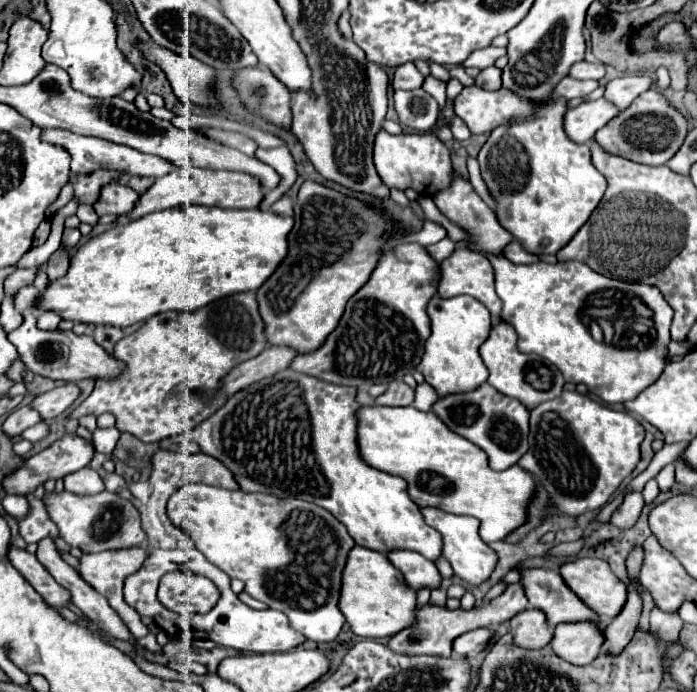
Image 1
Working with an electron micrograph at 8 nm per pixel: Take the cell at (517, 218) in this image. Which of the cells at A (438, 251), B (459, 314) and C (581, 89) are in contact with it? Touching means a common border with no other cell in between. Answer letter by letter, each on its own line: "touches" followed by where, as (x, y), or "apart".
A: apart
B: apart
C: touches (558, 98)

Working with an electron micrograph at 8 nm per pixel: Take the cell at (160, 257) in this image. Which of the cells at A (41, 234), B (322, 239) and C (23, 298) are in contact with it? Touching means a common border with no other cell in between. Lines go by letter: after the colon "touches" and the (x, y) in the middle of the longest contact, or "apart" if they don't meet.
A: apart
B: touches (285, 253)
C: touches (36, 301)

